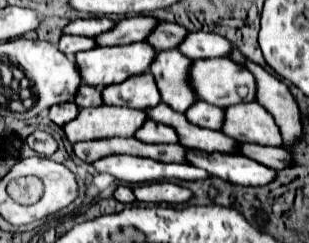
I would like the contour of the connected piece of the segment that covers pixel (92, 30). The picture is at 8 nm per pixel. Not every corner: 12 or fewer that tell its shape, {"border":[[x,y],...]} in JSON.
{"border":[[109,17],[77,19],[65,27],[69,35],[97,37],[115,27]]}

